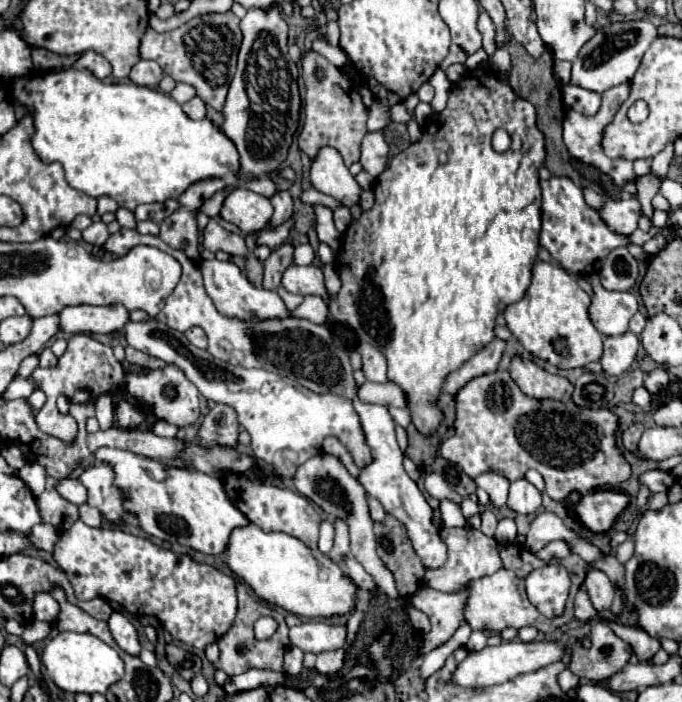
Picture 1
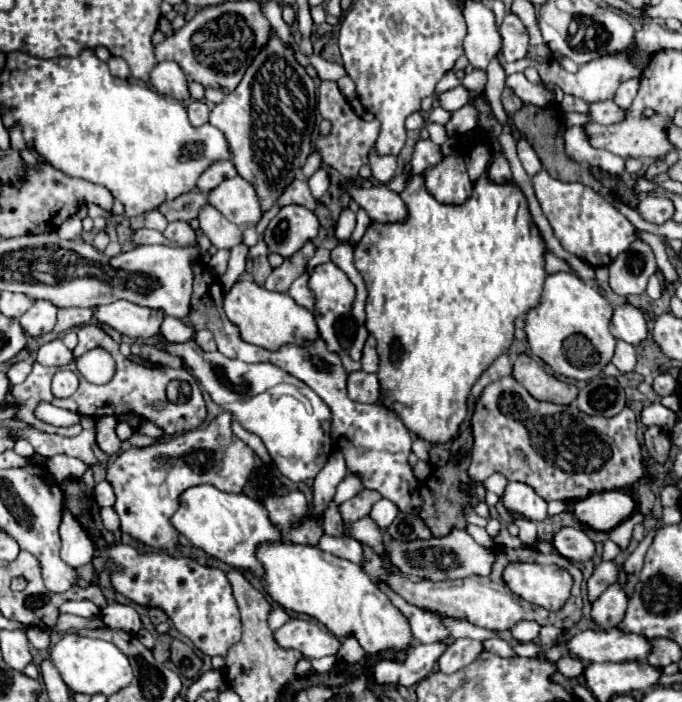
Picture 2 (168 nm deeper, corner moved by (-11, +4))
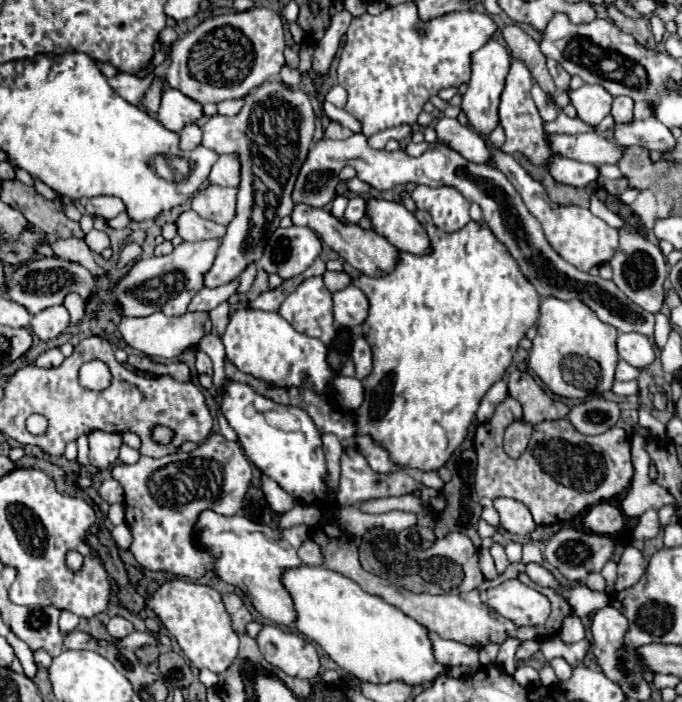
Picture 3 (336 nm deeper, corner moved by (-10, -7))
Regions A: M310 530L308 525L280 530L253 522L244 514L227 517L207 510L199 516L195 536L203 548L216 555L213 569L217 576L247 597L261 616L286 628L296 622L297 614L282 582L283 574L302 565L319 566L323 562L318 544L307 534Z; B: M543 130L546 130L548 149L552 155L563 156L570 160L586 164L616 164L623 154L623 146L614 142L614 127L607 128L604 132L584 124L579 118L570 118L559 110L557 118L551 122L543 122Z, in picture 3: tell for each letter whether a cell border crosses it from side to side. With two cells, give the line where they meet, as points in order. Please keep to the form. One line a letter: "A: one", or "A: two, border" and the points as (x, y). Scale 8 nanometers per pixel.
A: two, border (312, 537), (305, 539), (296, 550), (296, 554), (302, 564)
B: two, border (546, 133), (594, 132), (613, 141)

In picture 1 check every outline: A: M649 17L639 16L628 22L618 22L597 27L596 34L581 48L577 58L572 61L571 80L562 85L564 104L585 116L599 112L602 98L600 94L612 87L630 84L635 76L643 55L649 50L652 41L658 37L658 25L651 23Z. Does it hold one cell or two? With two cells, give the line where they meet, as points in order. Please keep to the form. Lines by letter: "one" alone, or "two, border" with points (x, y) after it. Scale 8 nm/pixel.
A: two, border (569, 84), (578, 85), (599, 94)

